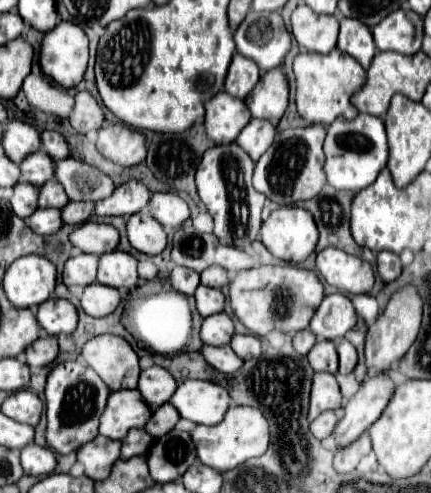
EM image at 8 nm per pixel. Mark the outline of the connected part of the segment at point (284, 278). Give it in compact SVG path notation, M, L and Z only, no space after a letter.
M285 264L285 266L259 266L253 270L239 272L231 282L229 298L235 316L245 324L245 328L251 334L257 336L269 334L271 330L279 332L305 330L325 294L323 284L315 272Z

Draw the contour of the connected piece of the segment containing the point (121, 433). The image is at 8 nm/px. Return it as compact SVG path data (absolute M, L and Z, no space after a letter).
M139 390L111 392L107 408L101 416L99 434L111 440L123 440L131 428L145 428L151 416L153 412L143 402Z

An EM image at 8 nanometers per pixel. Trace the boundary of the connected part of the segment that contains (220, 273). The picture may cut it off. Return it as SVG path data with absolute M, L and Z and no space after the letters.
M211 266L211 268L207 268L207 270L201 272L201 284L205 284L205 286L221 288L221 286L225 286L227 282L229 282L229 276L227 276L227 272L225 272L223 268L219 268L219 266Z

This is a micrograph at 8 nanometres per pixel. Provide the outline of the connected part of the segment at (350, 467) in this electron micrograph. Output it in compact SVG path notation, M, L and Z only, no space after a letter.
M363 432L355 442L349 446L335 450L335 470L337 472L353 472L359 464L359 460L371 452L371 438L369 432Z

